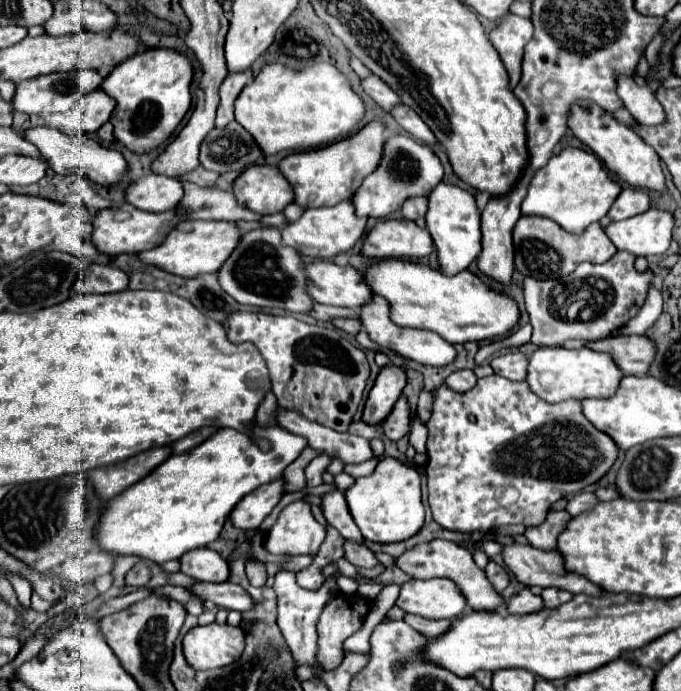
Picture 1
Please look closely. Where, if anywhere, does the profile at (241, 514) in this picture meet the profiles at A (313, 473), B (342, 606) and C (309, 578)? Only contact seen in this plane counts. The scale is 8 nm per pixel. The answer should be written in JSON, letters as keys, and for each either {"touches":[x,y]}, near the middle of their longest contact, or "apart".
{"A":"apart","B":"apart","C":"apart"}

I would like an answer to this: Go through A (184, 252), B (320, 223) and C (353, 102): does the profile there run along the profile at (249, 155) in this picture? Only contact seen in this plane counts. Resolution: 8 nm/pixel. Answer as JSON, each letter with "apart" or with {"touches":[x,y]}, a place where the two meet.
{"A":"apart","B":"apart","C":{"touches":[251,135]}}

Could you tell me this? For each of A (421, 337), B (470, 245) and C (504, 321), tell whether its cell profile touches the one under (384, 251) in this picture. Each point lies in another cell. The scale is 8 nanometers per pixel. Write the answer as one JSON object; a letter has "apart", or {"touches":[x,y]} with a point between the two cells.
{"A":"apart","B":{"touches":[432,239]},"C":{"touches":[394,257]}}

